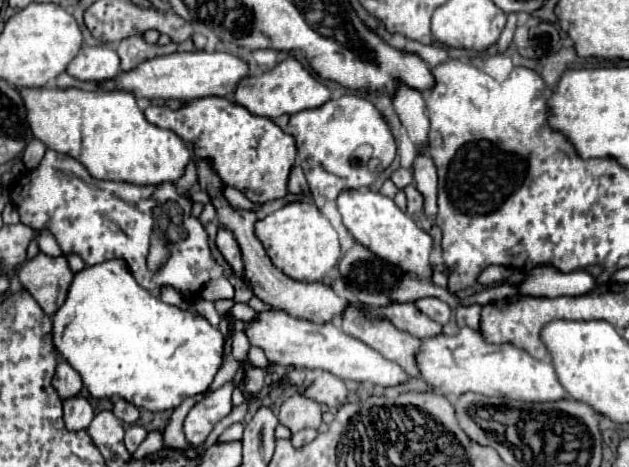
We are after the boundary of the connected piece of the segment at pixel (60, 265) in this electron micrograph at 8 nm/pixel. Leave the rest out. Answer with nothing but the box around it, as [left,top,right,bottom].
[18,253,74,315]

